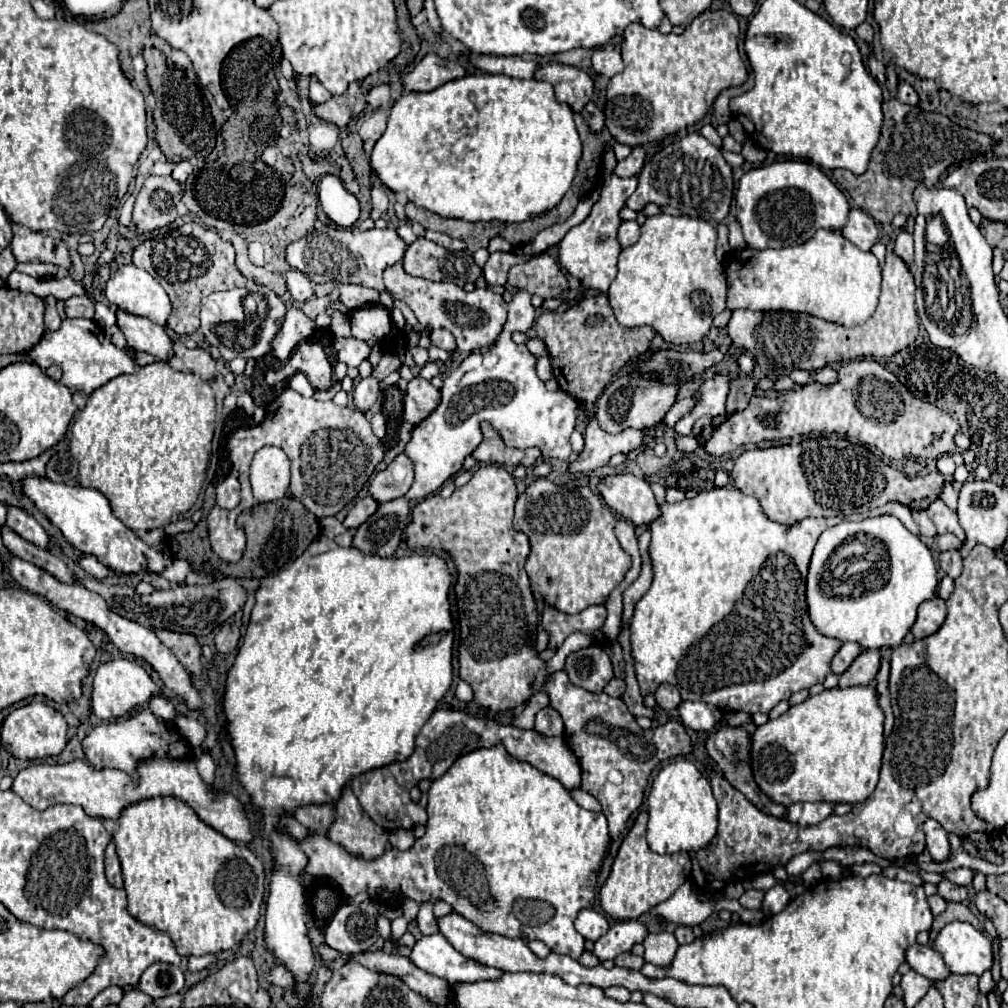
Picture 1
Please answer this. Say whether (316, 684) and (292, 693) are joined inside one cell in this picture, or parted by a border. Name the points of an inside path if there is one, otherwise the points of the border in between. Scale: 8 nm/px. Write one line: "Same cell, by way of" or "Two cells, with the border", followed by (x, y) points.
Same cell, by way of (304, 693)

